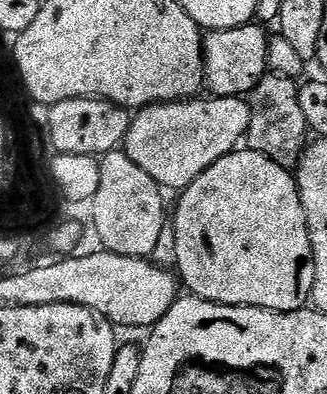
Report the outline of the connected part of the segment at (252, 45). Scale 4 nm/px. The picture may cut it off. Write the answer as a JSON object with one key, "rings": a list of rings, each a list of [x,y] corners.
{"rings":[[[250,24],[239,28],[227,28],[226,30],[211,30],[204,35],[203,45],[205,48],[205,86],[208,93],[216,97],[248,96],[256,85],[259,84],[269,70],[267,64],[267,48],[269,47],[270,35],[265,34],[266,27],[261,24]]]}

